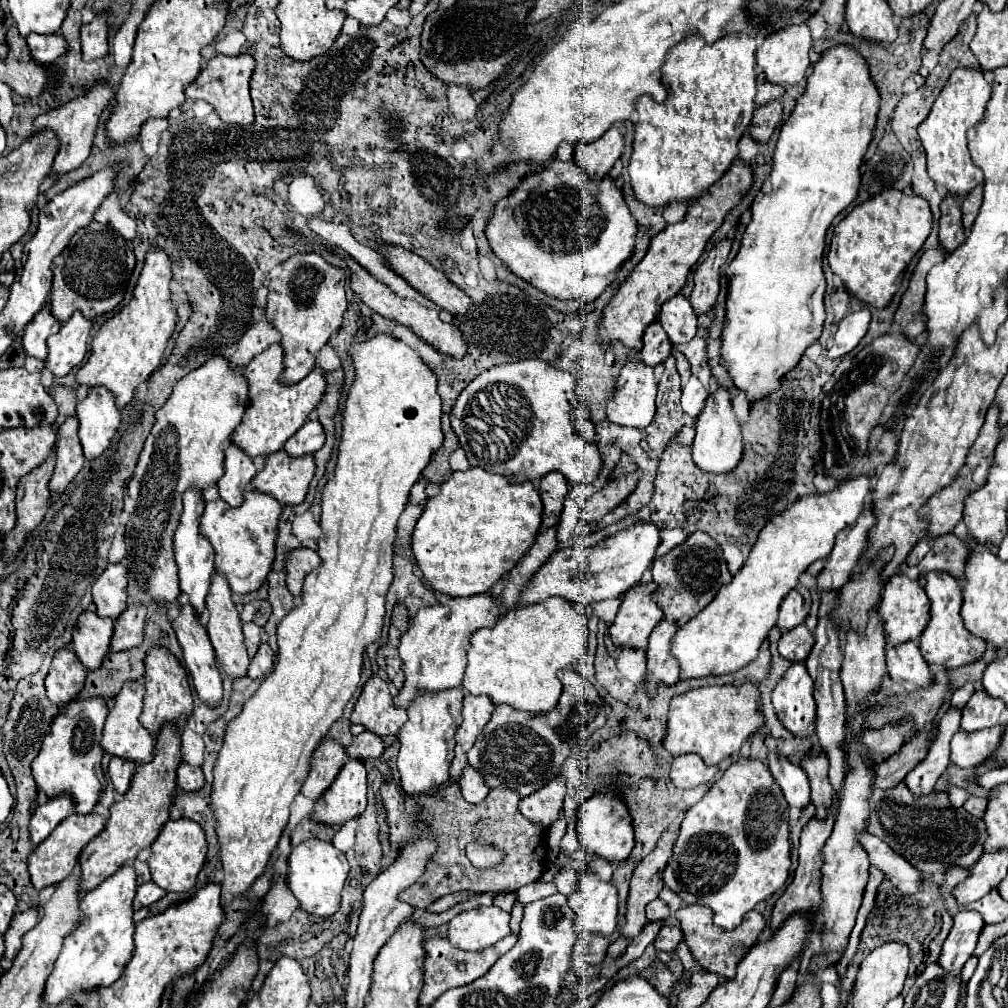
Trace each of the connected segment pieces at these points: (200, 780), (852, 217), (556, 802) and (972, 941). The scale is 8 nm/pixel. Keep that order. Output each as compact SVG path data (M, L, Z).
M186 762L180 764L178 768L178 786L184 792L198 792L204 786L204 774L200 768L190 766Z
M886 188L880 194L858 204L846 218L840 220L840 224L834 226L834 236L832 236L830 252L828 252L830 268L844 282L844 286L848 288L852 296L856 296L868 306L884 308L892 300L896 290L900 288L906 266L910 264L914 254L922 248L930 230L932 230L932 212L924 198L914 196L914 194L908 196L894 188Z
M558 776L554 782L550 782L550 786L544 786L530 798L522 798L518 810L522 816L544 826L544 830L548 832L550 826L560 818L564 796L566 796L566 782L562 776Z
M976 910L958 912L954 916L954 926L942 946L942 954L938 962L952 974L958 974L964 962L974 954L982 928L984 928L984 920Z

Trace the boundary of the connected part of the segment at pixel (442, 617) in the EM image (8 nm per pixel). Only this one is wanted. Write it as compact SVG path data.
M496 590L470 596L452 598L446 606L428 606L418 610L412 618L408 632L400 640L400 660L404 672L404 686L394 696L396 708L408 708L420 694L438 694L442 690L458 688L464 678L466 650L470 648L470 636L484 626L494 626L502 616L502 608L496 602Z

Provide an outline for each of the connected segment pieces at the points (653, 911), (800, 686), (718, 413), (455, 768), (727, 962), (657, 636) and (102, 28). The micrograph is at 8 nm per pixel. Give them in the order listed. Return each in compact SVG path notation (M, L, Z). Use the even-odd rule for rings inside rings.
M656 898L646 906L646 918L650 922L668 922L670 920L670 908L660 898Z
M794 662L778 680L772 704L780 722L796 736L810 736L816 720L814 682L804 664Z
M718 386L710 394L702 414L696 420L696 436L692 442L692 460L706 472L728 472L742 458L742 426L734 414L732 398L726 386Z
M464 696L464 706L462 706L462 716L464 722L460 724L460 728L456 730L456 756L452 760L450 766L450 776L454 780L460 778L464 766L466 766L466 752L474 746L476 736L482 732L482 728L486 726L486 722L490 720L492 712L494 712L494 702L492 698L486 696Z
M684 906L676 912L676 920L680 922L680 928L684 932L684 942L690 948L694 960L708 972L718 972L724 978L732 978L736 974L736 966L738 962L744 958L746 950L758 940L758 936L762 934L766 920L760 912L750 910L742 922L742 926L738 926L736 930L728 932L722 928L716 928L712 922L712 910L706 910L706 906Z
M664 618L650 636L650 644L646 648L646 670L648 670L646 678L650 682L648 692L654 692L658 680L666 684L676 684L680 680L682 668L670 654L670 642L678 630L680 630L678 622L672 622L672 618Z
M106 14L94 16L90 24L82 26L82 60L100 60L108 54L108 22Z

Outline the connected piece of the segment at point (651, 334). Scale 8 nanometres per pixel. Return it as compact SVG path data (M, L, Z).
M652 322L646 328L644 336L642 336L642 350L640 350L642 360L648 366L656 366L656 364L660 364L662 360L666 360L670 356L670 350L672 350L672 344L670 344L662 324Z

